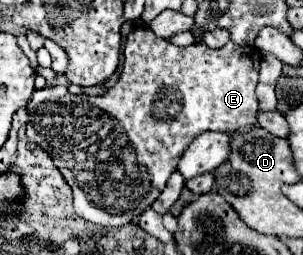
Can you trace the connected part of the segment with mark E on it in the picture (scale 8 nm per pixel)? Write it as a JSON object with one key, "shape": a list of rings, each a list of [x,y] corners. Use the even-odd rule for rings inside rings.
{"shape":[[[134,28],[126,38],[124,64],[130,68],[126,68],[126,72],[122,70],[116,86],[102,96],[94,98],[70,94],[66,86],[58,84],[36,90],[28,104],[30,120],[26,124],[26,136],[50,154],[70,184],[76,214],[100,226],[124,226],[136,222],[138,216],[162,194],[170,174],[176,170],[176,162],[196,136],[202,132],[236,132],[244,126],[256,124],[258,114],[256,84],[260,52],[254,46],[238,46],[228,42],[220,50],[212,50],[206,44],[180,48],[164,38],[158,38],[150,28]],[[108,174],[110,196],[92,196]]]}

